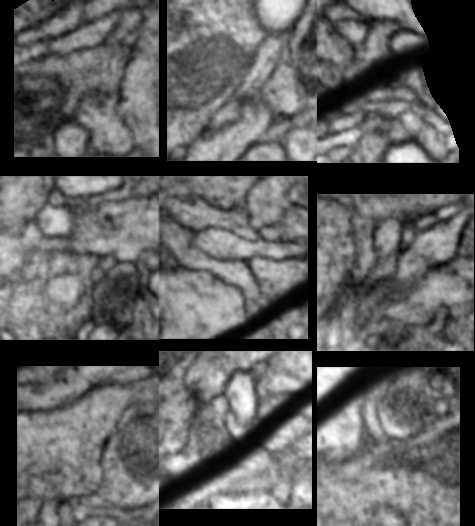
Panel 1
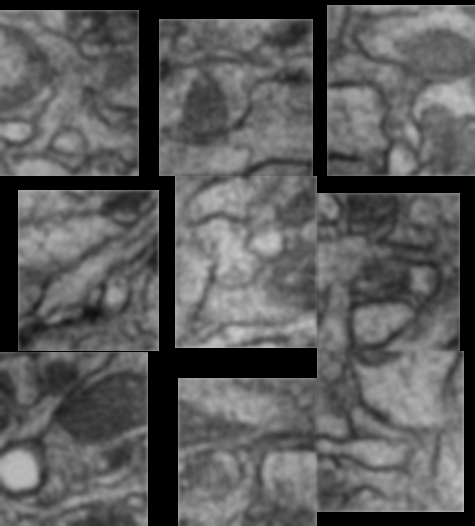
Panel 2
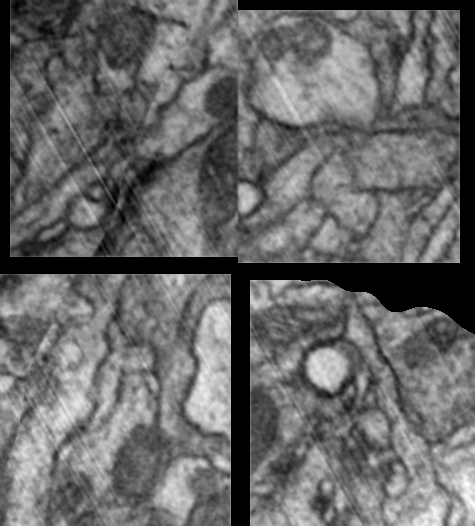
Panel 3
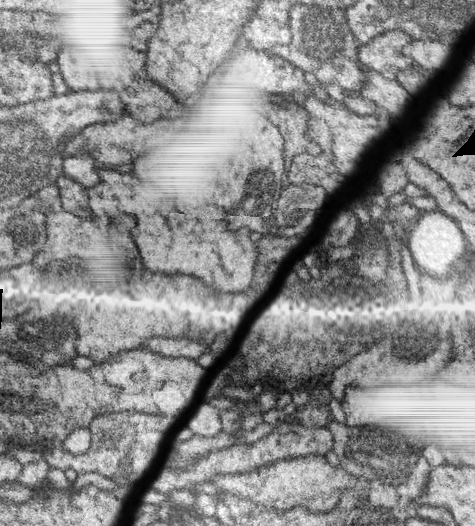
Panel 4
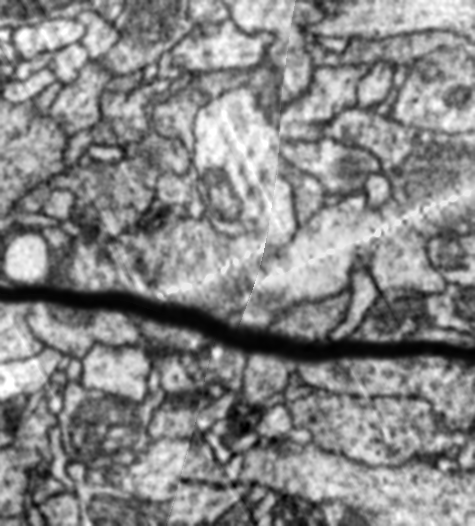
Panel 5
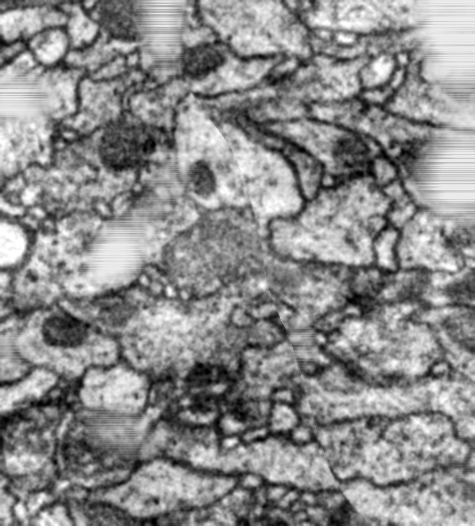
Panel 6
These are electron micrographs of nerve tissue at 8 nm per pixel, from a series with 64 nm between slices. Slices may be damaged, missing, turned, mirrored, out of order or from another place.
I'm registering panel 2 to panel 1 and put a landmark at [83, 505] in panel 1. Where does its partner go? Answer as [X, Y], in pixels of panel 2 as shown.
[272, 71]

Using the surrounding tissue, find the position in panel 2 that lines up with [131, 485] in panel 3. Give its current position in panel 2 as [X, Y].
[455, 51]

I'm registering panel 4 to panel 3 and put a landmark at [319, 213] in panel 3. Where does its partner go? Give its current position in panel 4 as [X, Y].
[95, 97]

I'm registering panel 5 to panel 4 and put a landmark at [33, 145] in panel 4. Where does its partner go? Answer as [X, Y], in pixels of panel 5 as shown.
[422, 170]

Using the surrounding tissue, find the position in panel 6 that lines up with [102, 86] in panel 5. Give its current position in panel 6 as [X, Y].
[81, 74]

